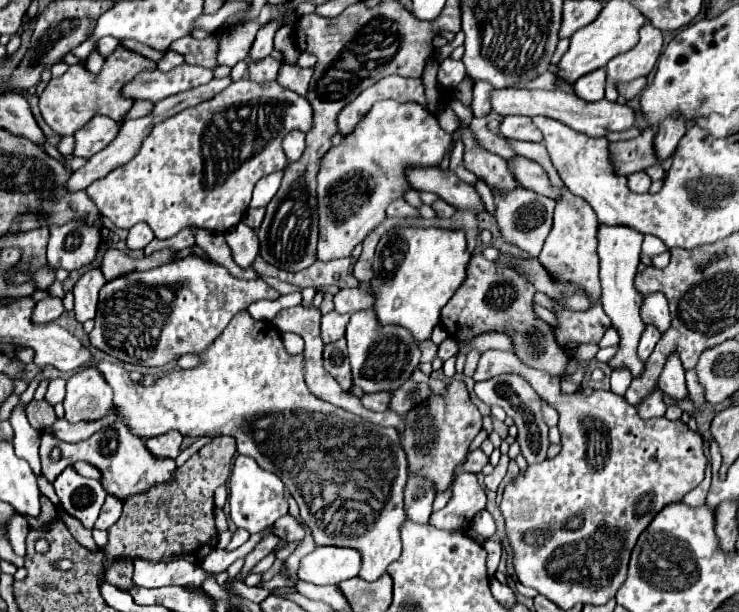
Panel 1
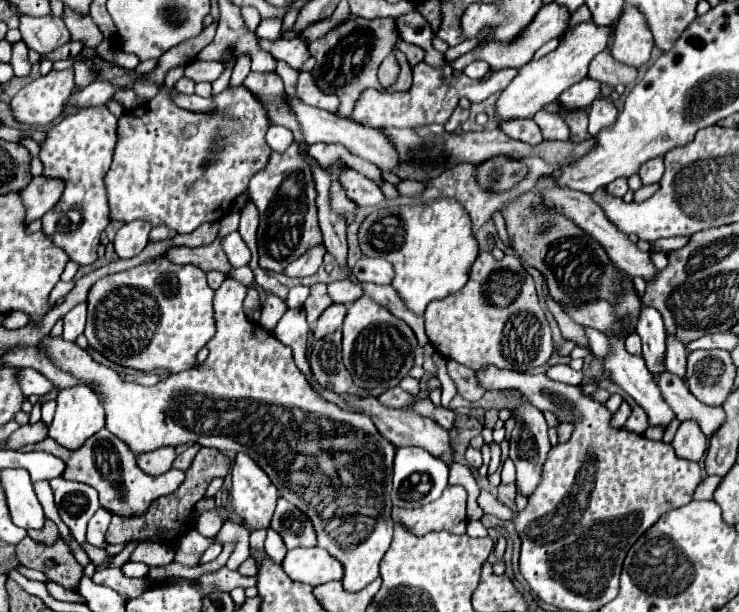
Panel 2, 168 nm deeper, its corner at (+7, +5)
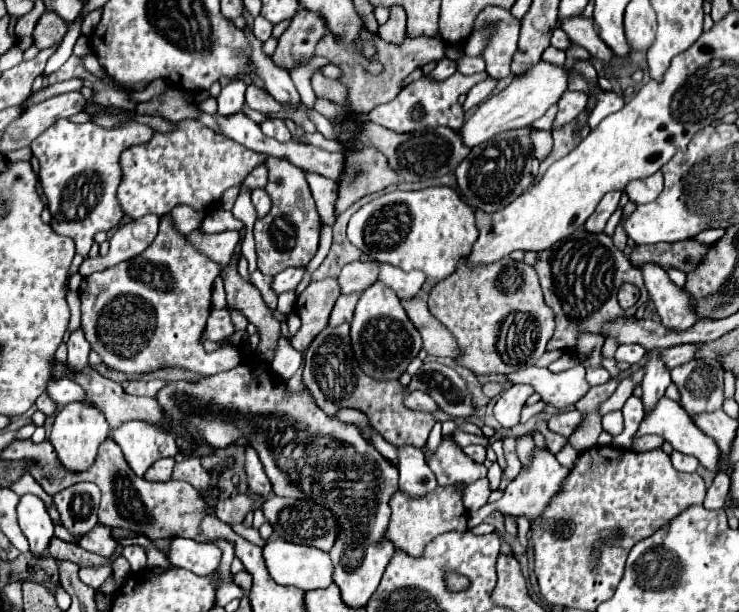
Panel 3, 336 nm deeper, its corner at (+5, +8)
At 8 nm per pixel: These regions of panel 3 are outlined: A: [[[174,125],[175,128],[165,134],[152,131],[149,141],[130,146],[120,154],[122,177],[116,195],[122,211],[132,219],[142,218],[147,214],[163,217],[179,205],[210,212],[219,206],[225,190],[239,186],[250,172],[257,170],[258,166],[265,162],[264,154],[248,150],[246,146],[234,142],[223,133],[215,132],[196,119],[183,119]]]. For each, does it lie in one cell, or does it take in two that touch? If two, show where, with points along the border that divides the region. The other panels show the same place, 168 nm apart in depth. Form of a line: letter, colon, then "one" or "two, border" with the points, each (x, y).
A: one

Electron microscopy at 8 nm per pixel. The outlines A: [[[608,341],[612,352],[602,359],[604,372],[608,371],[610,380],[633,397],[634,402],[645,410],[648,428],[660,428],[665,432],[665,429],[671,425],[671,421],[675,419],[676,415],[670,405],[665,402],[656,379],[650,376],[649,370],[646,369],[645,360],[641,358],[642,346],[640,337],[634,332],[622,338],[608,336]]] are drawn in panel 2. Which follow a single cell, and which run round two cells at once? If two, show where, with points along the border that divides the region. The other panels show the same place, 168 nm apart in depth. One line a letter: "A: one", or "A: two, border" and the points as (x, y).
A: two, border (625, 336), (622, 346), (624, 350), (640, 356)

